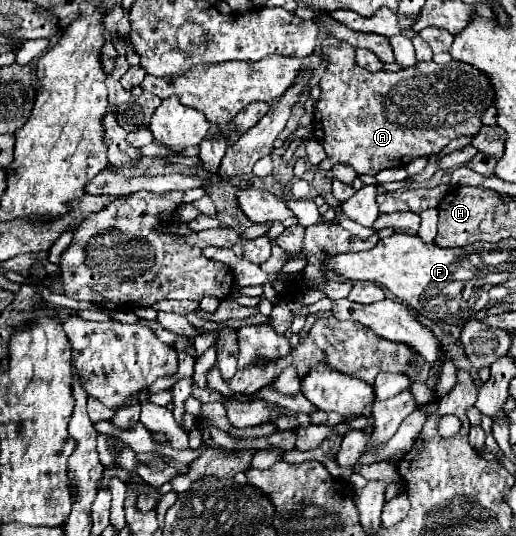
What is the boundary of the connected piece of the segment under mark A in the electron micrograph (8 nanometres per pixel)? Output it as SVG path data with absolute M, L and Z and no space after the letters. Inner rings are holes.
M326 38L322 46L322 54L330 56L330 64L320 80L322 94L316 102L314 110L314 136L322 142L328 160L322 160L318 166L320 170L332 170L338 162L350 164L358 174L378 174L386 168L404 168L412 158L426 156L432 152L440 152L448 146L450 140L458 136L474 136L482 128L480 114L494 104L494 90L490 86L490 80L476 70L470 64L464 62L448 62L448 64L436 64L436 62L418 62L412 68L402 68L398 72L368 72L360 70L354 62L354 46L348 42L342 42L338 38ZM456 88L472 88L476 92L482 92L478 98L478 104L472 104L470 108L464 108L460 102L452 102L452 96L460 96Z

